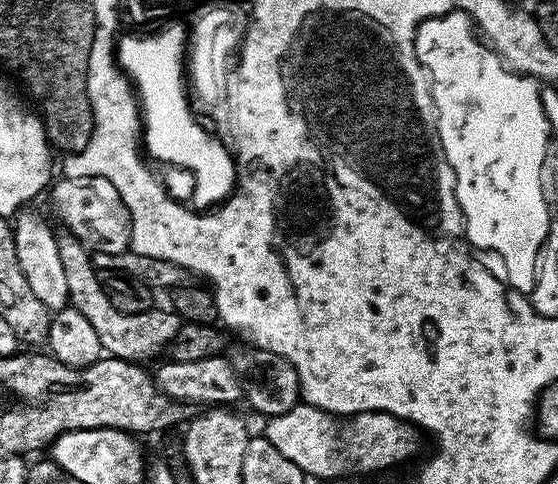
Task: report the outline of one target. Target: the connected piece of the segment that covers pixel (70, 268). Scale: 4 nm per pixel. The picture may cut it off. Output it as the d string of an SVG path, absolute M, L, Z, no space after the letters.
M62 233L58 235L60 262L64 264L64 274L68 280L69 306L75 307L84 318L96 329L96 337L100 337L100 345L107 356L115 359L146 361L169 348L172 337L176 337L180 319L173 310L157 311L151 309L141 315L126 315L118 311L116 305L108 297L102 285L99 272L91 263L91 252L74 235Z

